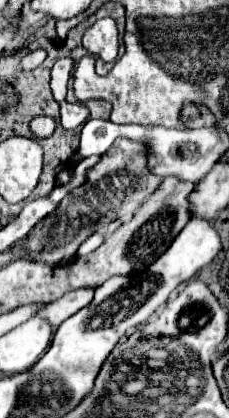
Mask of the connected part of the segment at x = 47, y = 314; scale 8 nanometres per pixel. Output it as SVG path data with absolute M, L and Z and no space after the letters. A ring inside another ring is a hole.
M76 289L76 291L70 291L64 297L48 303L38 313L38 317L44 317L54 327L58 327L64 319L68 319L70 315L74 315L76 311L80 311L84 305L88 305L92 301L92 297L94 297L94 289Z

